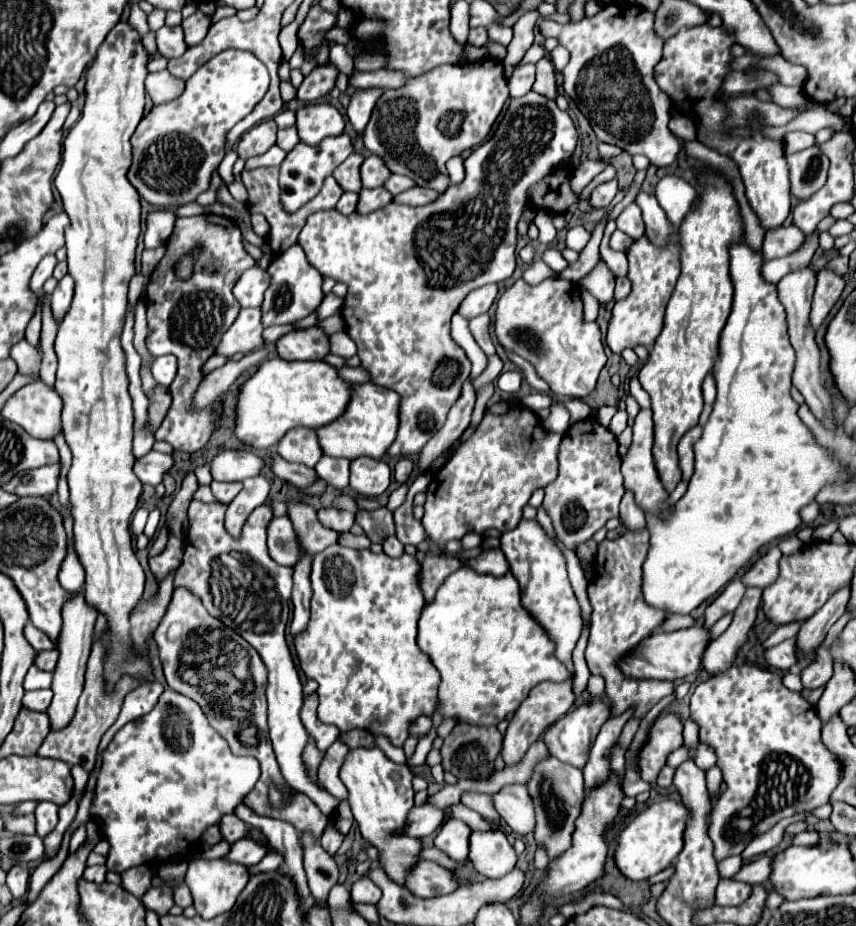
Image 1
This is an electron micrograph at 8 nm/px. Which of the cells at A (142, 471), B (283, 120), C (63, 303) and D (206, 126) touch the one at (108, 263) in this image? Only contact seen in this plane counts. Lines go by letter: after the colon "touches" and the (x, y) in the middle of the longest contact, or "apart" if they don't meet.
A: touches (135, 474)
B: apart
C: touches (72, 296)
D: touches (130, 160)

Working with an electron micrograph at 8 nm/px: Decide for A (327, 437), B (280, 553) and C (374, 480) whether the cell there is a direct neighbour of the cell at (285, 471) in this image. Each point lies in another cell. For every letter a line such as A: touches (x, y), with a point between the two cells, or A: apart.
A: apart
B: apart
C: apart

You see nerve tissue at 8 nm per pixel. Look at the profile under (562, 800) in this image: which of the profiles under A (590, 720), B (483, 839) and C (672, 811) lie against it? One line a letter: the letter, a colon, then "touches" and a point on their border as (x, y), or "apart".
A: touches (566, 762)
B: apart
C: apart

